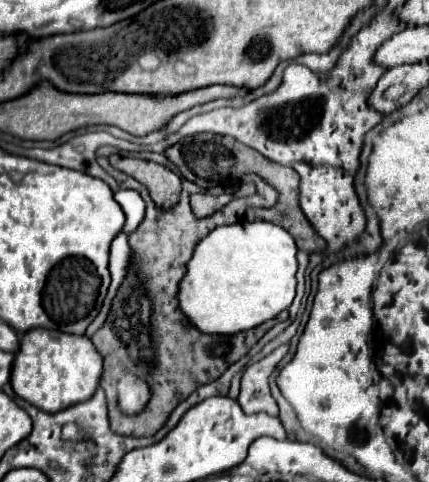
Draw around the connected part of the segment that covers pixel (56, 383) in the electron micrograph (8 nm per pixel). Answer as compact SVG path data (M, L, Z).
M37 328L21 338L21 348L15 354L11 370L11 386L17 396L43 412L61 412L69 404L89 400L99 386L103 372L103 358L87 336L69 336L65 332L49 332Z

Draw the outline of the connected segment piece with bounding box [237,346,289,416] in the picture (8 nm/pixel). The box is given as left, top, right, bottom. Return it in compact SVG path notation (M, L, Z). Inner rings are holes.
M279 346L275 348L269 356L265 356L263 360L251 364L241 378L241 394L237 398L237 402L241 404L245 414L251 412L267 412L271 416L277 416L277 404L269 392L269 376L275 370L275 366L281 362L281 358L287 354L287 346Z

